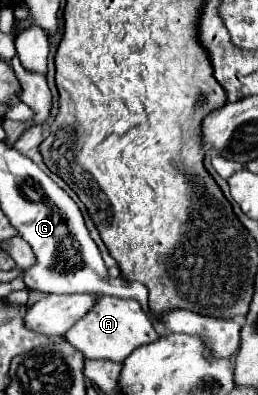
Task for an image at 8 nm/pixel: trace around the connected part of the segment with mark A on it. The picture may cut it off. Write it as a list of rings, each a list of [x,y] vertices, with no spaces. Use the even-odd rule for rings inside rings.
[[[100,295],[96,299],[92,311],[88,311],[82,319],[78,319],[70,327],[70,333],[66,335],[66,339],[70,345],[74,345],[78,351],[82,351],[84,357],[88,357],[88,359],[110,359],[110,361],[122,363],[136,347],[156,341],[158,333],[136,299]]]

